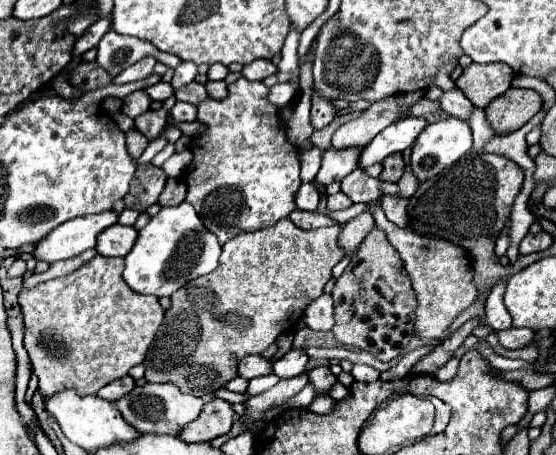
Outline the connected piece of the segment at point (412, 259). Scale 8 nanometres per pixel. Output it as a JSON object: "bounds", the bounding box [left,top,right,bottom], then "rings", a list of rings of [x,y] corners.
{"bounds":[374,210,476,344],"rings":[[[382,210],[374,212],[376,226],[386,232],[388,242],[398,250],[404,260],[404,268],[412,280],[412,288],[418,298],[416,306],[416,332],[430,344],[438,344],[444,338],[450,322],[476,300],[476,288],[472,284],[472,264],[466,258],[466,252],[446,240],[428,240],[418,234],[398,228],[392,224]]]}

